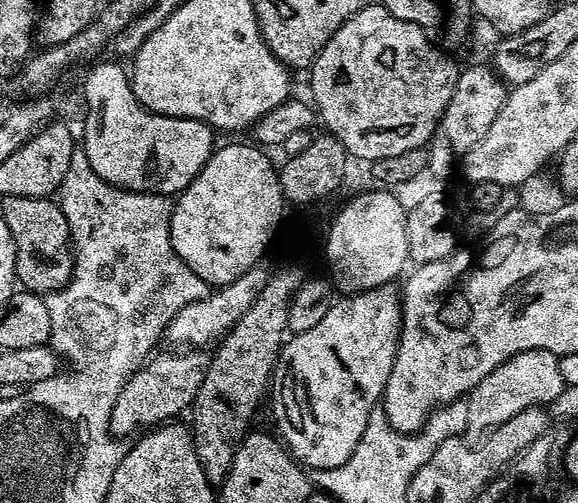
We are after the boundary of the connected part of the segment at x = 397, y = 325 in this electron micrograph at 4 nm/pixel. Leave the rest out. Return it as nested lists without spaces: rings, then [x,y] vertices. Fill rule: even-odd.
[[[386,283],[380,287],[374,287],[368,291],[357,291],[343,297],[343,300],[332,302],[329,313],[313,325],[313,329],[296,331],[284,342],[281,348],[281,354],[278,356],[273,372],[273,383],[275,387],[275,396],[272,397],[271,411],[275,415],[283,414],[283,435],[282,442],[291,453],[291,458],[304,468],[315,470],[333,469],[349,461],[353,456],[353,451],[357,449],[358,442],[361,441],[362,434],[365,433],[369,422],[369,415],[372,410],[380,406],[383,390],[387,388],[389,373],[395,364],[395,358],[399,352],[399,331],[403,328],[403,296],[400,288],[395,283]]]

